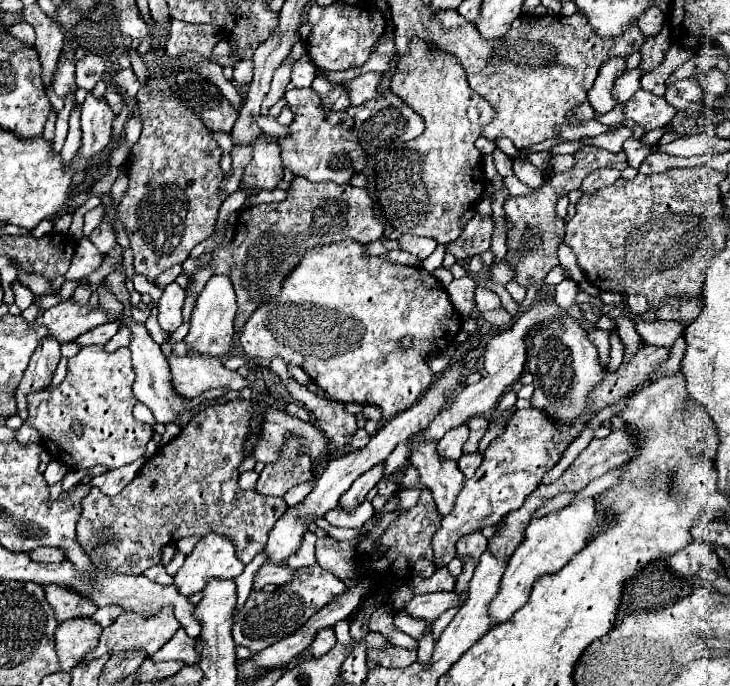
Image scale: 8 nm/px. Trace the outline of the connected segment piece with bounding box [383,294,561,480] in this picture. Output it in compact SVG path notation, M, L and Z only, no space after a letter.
M547 294L543 300L541 300L541 298L535 300L529 310L521 312L521 314L515 318L515 324L513 324L509 330L505 330L505 332L501 332L501 334L489 338L489 342L487 342L487 346L485 346L485 352L483 352L483 368L487 370L487 376L481 378L477 384L471 384L471 386L461 388L461 392L453 398L453 402L449 402L447 408L443 408L443 410L439 412L439 416L435 416L433 422L431 422L425 430L413 434L413 436L407 438L405 442L399 442L399 444L395 446L395 450L389 454L389 458L383 462L383 466L385 466L385 470L383 470L383 480L391 480L391 478L395 476L395 472L399 472L399 470L407 464L407 460L409 460L411 454L413 454L413 444L415 444L415 442L439 442L439 440L445 436L447 430L457 428L457 426L465 424L469 418L477 416L477 414L479 414L479 408L481 408L479 404L483 404L481 416L483 416L485 412L491 412L491 410L495 408L495 404L499 402L499 398L505 394L505 390L507 390L513 382L517 382L517 380L521 378L523 370L525 370L525 360L527 360L527 342L525 342L525 338L529 336L531 328L537 328L541 322L549 322L549 320L557 320L557 318L561 318L561 308L557 306L555 296L553 296L553 294Z

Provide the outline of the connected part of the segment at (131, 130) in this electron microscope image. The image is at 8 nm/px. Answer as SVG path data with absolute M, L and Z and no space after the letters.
M131 116L127 120L127 126L125 126L125 142L129 148L133 148L139 140L139 134L141 134L141 118L137 116Z

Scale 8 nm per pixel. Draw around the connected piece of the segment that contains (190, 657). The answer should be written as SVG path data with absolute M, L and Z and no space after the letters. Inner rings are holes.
M181 628L173 634L173 638L163 644L153 656L153 662L165 662L165 660L183 660L187 666L193 666L199 662L199 656L195 656L195 640L185 634Z

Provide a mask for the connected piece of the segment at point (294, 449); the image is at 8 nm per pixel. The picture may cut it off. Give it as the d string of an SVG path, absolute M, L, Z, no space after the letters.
M287 438L279 452L279 460L265 464L257 480L257 492L263 496L283 496L295 484L313 480L311 458L301 452L299 438Z

